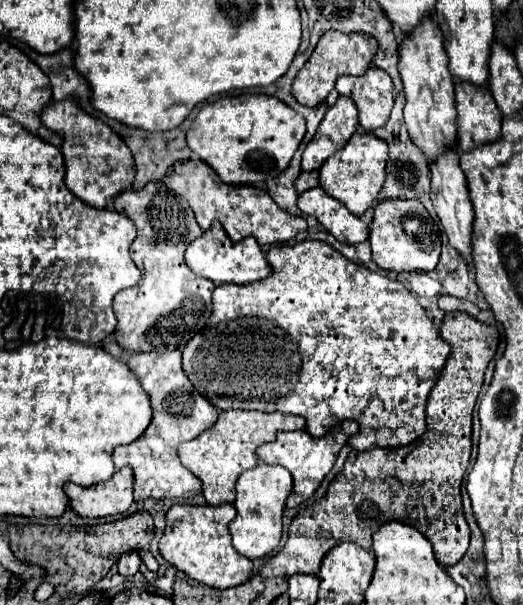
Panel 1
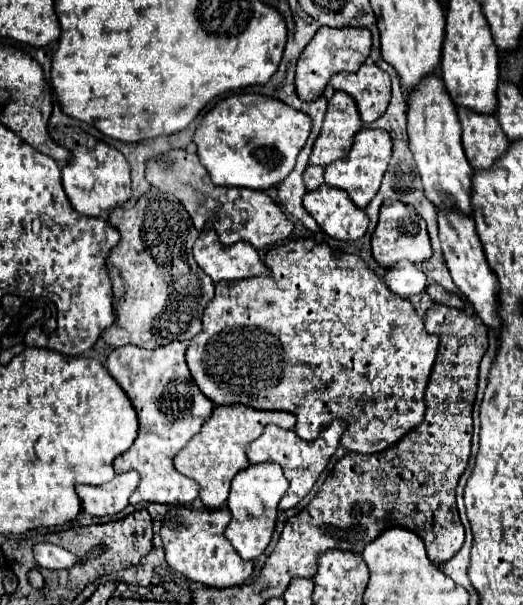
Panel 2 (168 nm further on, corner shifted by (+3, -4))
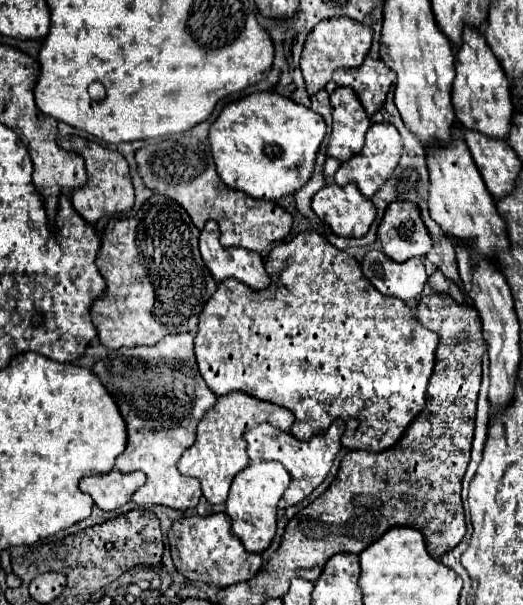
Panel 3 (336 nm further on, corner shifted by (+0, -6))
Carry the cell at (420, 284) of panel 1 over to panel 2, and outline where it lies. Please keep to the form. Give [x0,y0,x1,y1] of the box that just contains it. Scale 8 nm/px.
[384,260,428,298]

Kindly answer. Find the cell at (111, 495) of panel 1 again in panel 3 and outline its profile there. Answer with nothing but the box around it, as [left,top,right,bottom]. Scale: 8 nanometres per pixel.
[79,470,145,510]

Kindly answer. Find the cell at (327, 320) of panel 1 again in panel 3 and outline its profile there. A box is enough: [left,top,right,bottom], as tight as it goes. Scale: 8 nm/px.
[195,228,439,452]

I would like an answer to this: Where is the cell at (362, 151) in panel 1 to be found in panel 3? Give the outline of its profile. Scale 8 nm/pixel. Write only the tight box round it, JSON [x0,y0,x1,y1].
[333,122,403,198]

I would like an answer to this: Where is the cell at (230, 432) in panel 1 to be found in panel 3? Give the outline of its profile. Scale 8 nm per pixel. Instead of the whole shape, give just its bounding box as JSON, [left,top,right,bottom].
[177,390,295,504]

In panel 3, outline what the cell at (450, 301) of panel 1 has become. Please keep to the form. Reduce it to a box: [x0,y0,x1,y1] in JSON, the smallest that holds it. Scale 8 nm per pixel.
[429,270,451,292]

